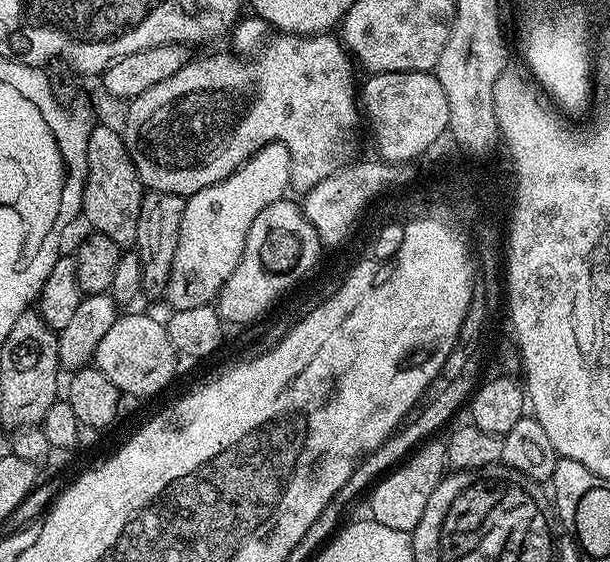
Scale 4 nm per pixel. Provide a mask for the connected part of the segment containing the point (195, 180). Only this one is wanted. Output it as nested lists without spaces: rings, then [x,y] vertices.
[[[285,33],[275,34],[265,44],[262,56],[255,63],[250,63],[245,67],[234,55],[210,55],[207,59],[195,58],[186,63],[180,73],[172,73],[172,77],[167,77],[165,81],[159,81],[157,85],[152,85],[152,89],[144,89],[135,99],[129,100],[126,111],[126,127],[124,126],[124,138],[126,148],[132,157],[132,161],[138,170],[138,176],[143,188],[152,191],[163,191],[169,195],[180,195],[189,197],[200,189],[208,185],[222,183],[234,172],[239,165],[247,163],[251,155],[255,155],[261,147],[267,147],[269,143],[280,142],[288,149],[290,154],[290,182],[293,190],[299,193],[310,191],[319,183],[324,181],[324,177],[332,177],[341,167],[347,166],[355,158],[354,150],[358,147],[358,123],[360,127],[360,103],[356,98],[356,83],[354,87],[355,64],[345,47],[342,46],[341,38],[333,34],[323,33],[309,37],[295,37]]]

